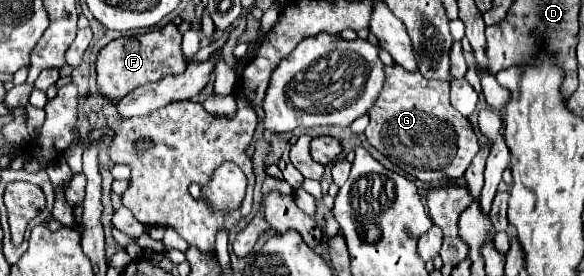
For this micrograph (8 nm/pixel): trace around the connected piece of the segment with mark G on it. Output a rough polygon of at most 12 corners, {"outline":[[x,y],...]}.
{"outline":[[401,66],[369,110],[367,142],[421,182],[479,152],[449,84]]}

